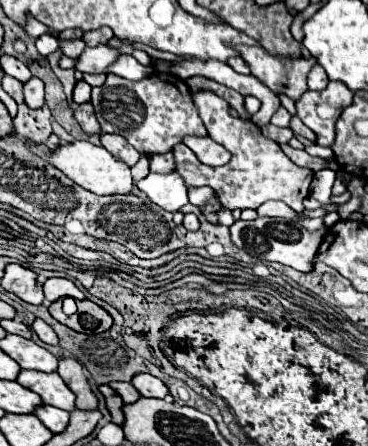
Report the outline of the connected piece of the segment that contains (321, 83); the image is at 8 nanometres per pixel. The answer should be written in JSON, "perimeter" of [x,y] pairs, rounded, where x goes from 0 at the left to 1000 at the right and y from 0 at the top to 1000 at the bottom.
{"perimeter":[[[856,143],[856,148],[845,152],[845,161],[840,161],[840,170],[834,170],[834,188],[840,188],[840,202],[878,202],[878,197],[889,197],[894,175],[889,175],[883,157],[878,157],[867,143]]]}

